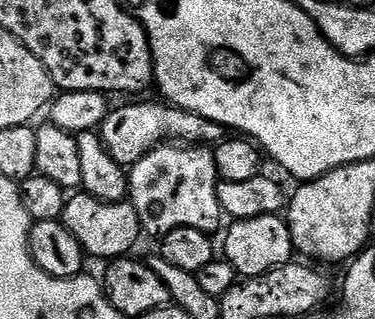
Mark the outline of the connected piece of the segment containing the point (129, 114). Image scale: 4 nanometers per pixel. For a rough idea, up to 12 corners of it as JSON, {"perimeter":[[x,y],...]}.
{"perimeter":[[125,104],[103,118],[107,154],[129,170],[166,142],[209,146],[227,129],[194,112]]}

